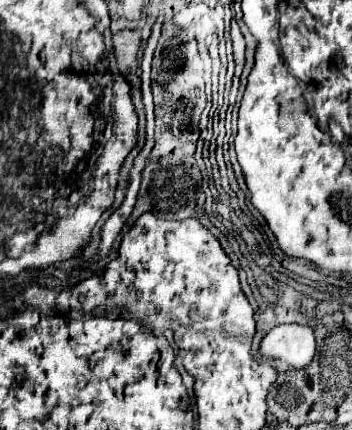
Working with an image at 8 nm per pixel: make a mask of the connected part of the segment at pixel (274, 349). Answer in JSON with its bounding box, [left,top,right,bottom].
[261,324,315,368]

